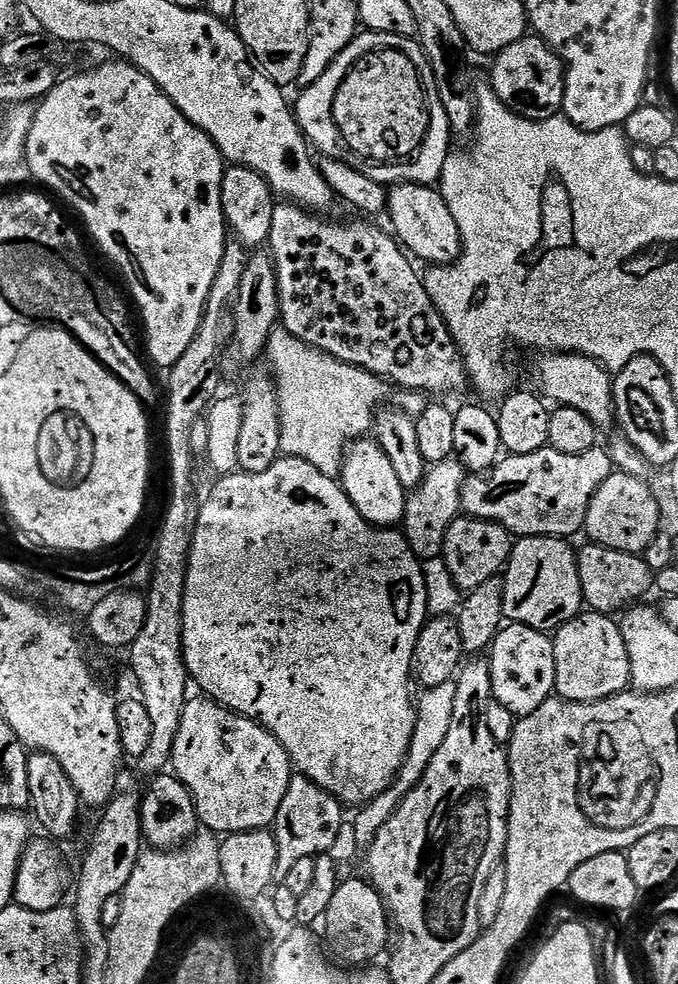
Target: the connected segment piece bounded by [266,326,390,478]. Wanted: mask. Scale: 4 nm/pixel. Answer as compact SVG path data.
M283 326L277 327L273 332L272 337L268 340L266 349L266 360L272 363L271 375L274 377L274 387L276 389L276 401L280 404L280 450L283 455L297 456L306 462L310 462L310 466L314 466L314 470L322 470L322 474L333 478L339 477L340 467L344 465L344 453L349 444L353 440L358 440L367 437L373 431L374 421L377 412L380 411L384 400L390 391L389 385L381 380L379 376L375 376L372 372L367 372L361 368L350 366L346 362L342 362L338 358L334 358L330 354L326 354L322 350L310 347L306 342L302 342L298 338L294 338L294 334L290 334Z

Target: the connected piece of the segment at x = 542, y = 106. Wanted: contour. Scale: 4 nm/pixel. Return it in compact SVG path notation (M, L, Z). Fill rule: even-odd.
M535 34L523 36L518 42L514 42L514 46L506 46L506 50L496 53L491 64L490 87L514 114L527 120L549 120L552 116L561 115L564 106L564 64L560 55L543 38Z

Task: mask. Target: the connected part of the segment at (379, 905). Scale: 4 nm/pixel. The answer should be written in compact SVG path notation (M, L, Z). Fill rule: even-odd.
M341 879L338 890L334 890L334 899L326 910L322 921L324 932L328 935L328 944L336 951L335 959L348 966L368 966L375 956L380 956L389 947L390 913L380 892L367 879Z

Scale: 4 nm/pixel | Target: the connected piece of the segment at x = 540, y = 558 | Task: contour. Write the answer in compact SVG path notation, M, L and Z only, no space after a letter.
M526 536L513 543L512 556L502 573L505 621L552 634L580 615L585 601L579 584L577 549L568 544L559 536Z

